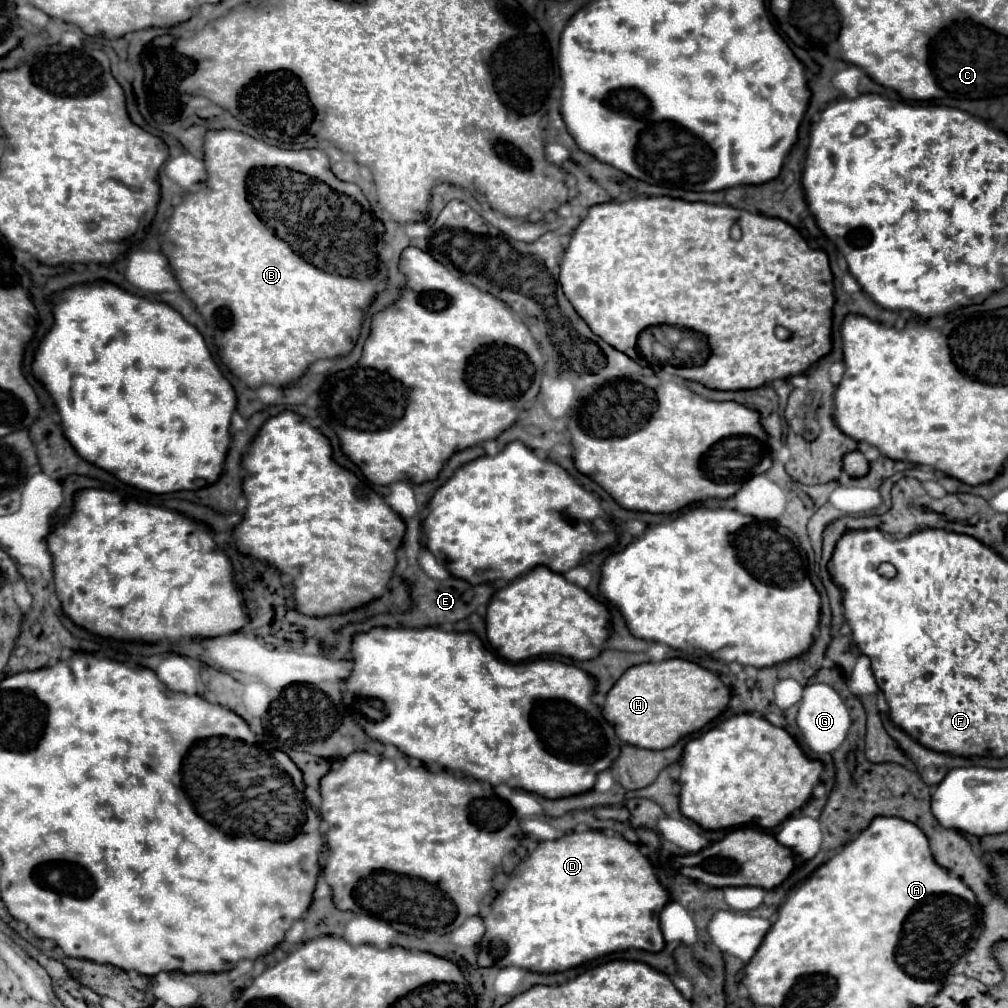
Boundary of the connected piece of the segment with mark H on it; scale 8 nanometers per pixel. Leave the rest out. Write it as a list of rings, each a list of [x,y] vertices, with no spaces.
[[[671,658],[665,662],[647,662],[629,668],[609,690],[603,714],[615,726],[617,736],[627,744],[663,750],[675,746],[683,736],[701,730],[705,724],[723,714],[729,700],[731,690],[715,672],[683,658]]]

